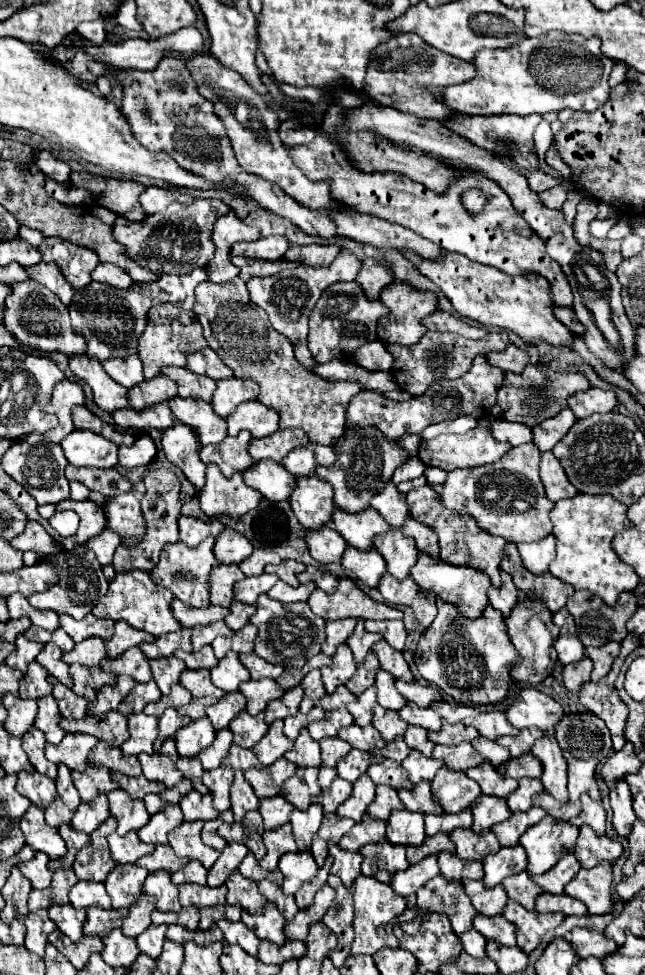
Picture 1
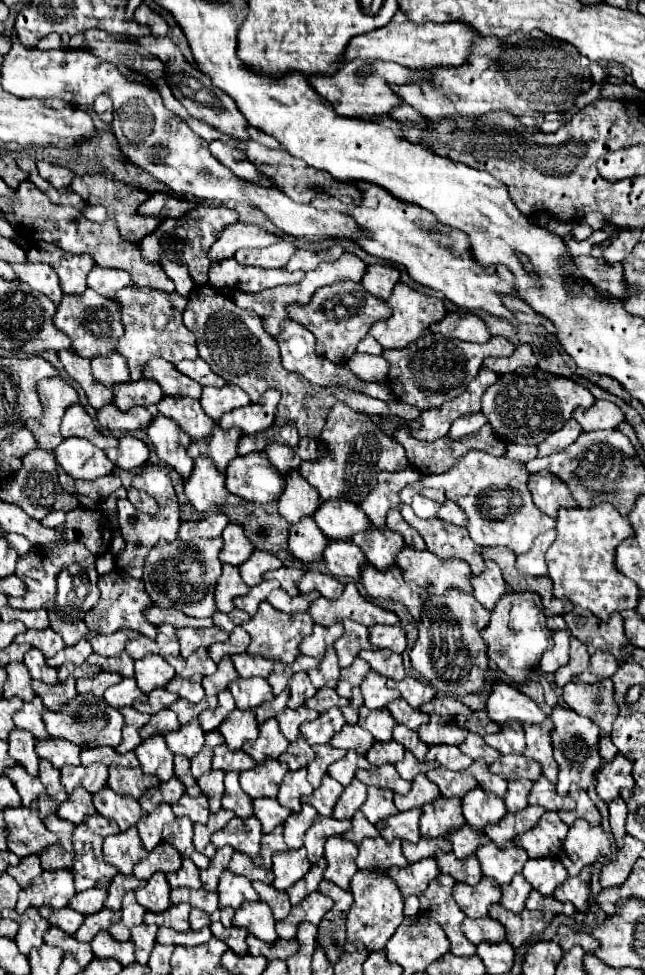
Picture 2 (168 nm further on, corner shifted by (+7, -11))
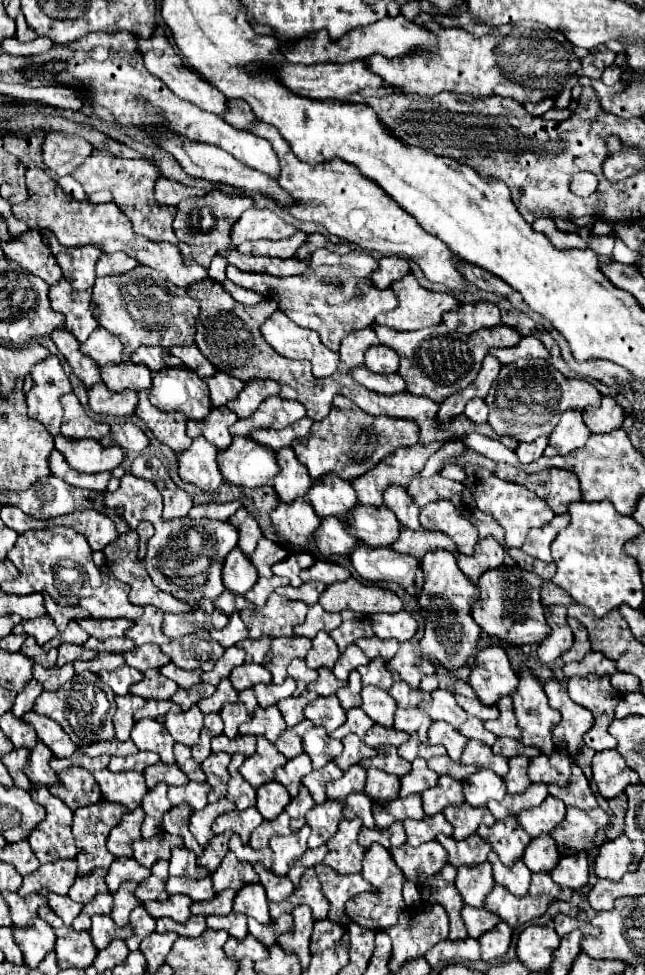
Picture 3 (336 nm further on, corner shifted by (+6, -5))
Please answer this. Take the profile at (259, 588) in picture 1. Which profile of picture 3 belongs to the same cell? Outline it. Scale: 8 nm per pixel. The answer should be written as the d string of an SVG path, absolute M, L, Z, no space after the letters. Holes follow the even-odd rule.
M261 577L261 579L251 587L251 591L245 593L245 599L247 599L249 603L253 603L255 607L263 607L265 601L267 601L267 597L275 591L275 587L285 585L285 583L287 583L287 581L285 581L283 577L271 577L271 579Z

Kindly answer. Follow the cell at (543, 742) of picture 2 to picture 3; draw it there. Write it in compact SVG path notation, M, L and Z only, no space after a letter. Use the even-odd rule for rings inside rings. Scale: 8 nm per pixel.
M525 665L519 667L519 689L515 689L513 709L517 715L517 725L521 727L523 745L535 745L543 753L551 753L553 727L559 723L559 711L551 709L543 685Z

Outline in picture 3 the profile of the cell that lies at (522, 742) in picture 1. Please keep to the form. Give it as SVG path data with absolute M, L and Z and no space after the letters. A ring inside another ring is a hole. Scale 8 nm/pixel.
M501 697L499 699L499 717L495 721L487 721L485 727L489 731L493 731L497 737L513 737L513 739L521 739L521 729L517 727L515 721L515 713L511 709L511 699L509 697Z

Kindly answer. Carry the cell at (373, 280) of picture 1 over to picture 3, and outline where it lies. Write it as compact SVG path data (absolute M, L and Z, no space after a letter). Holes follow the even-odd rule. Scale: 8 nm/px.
M383 257L379 259L379 269L371 275L371 281L379 289L387 289L393 281L405 277L409 273L407 259L401 257Z

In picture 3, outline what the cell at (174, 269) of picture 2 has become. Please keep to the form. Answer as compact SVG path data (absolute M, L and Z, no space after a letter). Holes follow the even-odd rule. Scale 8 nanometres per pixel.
M93 149L93 153L73 171L73 177L83 185L87 195L101 189L109 189L115 195L115 203L119 205L119 209L123 209L123 213L127 213L127 217L131 219L135 233L145 235L149 239L181 245L183 257L191 259L189 247L179 243L179 239L173 233L173 219L177 215L177 207L159 205L153 197L153 185L161 177L161 171L153 163L149 163L147 159L123 159L123 157L115 157L109 151Z

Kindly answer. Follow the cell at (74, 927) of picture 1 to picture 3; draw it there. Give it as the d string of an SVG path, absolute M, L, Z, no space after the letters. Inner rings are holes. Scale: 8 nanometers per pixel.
M49 893L49 895L47 895L47 901L49 901L49 907L65 921L65 925L71 925L73 919L75 919L75 917L81 913L81 909L83 909L83 905L71 901L67 895L63 897L63 895L57 895L57 893Z

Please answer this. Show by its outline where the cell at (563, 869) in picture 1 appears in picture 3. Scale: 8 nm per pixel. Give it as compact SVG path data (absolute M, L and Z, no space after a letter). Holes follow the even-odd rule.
M543 833L543 837L533 837L523 853L523 861L533 873L539 873L539 871L549 873L559 861L555 841L551 841L547 833Z

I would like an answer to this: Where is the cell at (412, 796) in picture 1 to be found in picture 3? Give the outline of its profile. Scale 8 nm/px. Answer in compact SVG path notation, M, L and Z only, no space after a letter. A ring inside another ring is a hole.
M417 757L413 761L413 769L409 775L401 779L401 797L407 797L411 793L423 793L423 789L429 789L437 783L439 775L427 767L427 761Z

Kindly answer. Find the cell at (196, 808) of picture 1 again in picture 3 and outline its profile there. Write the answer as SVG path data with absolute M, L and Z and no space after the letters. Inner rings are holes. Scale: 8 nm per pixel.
M189 781L183 787L169 787L169 801L173 805L181 805L181 803L191 803L193 809L203 809L203 805L207 805L207 795L211 791L211 785L207 783L193 783Z

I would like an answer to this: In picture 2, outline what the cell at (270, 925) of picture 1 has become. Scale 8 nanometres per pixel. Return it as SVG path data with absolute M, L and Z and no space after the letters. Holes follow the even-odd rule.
M254 901L254 903L244 903L234 919L232 919L234 927L242 927L246 929L250 935L262 939L264 943L274 943L278 939L276 931L274 931L274 917L270 907L266 907L266 903L262 901Z

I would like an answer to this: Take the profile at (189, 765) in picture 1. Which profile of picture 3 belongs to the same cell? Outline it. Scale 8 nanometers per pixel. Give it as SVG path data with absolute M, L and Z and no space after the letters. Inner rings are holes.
M175 743L175 763L179 765L179 769L181 769L191 781L199 781L199 783L205 781L205 773L203 773L203 769L201 769L201 765L193 761L191 749L185 747L183 743Z

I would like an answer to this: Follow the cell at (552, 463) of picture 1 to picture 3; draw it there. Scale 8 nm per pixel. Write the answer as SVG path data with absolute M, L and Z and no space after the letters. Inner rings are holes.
M467 449L467 453L463 453L463 461L467 461L467 465L473 465L473 463L475 465L483 465L485 469L493 471L497 477L507 479L511 483L519 483L525 489L537 493L539 497L543 497L547 501L547 505L557 515L559 513L567 513L569 503L581 501L579 479L571 471L545 469L541 473L525 473L525 471L519 471L519 469L515 469L511 465L495 463L495 461L475 453L473 449Z

